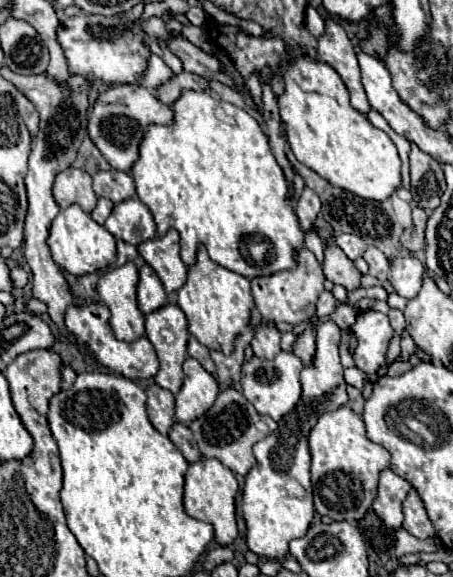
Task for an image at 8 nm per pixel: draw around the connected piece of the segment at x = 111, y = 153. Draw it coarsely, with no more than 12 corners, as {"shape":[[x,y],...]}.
{"shape":[[110,87],[90,107],[88,135],[130,173],[144,133],[174,111],[146,87]]}

